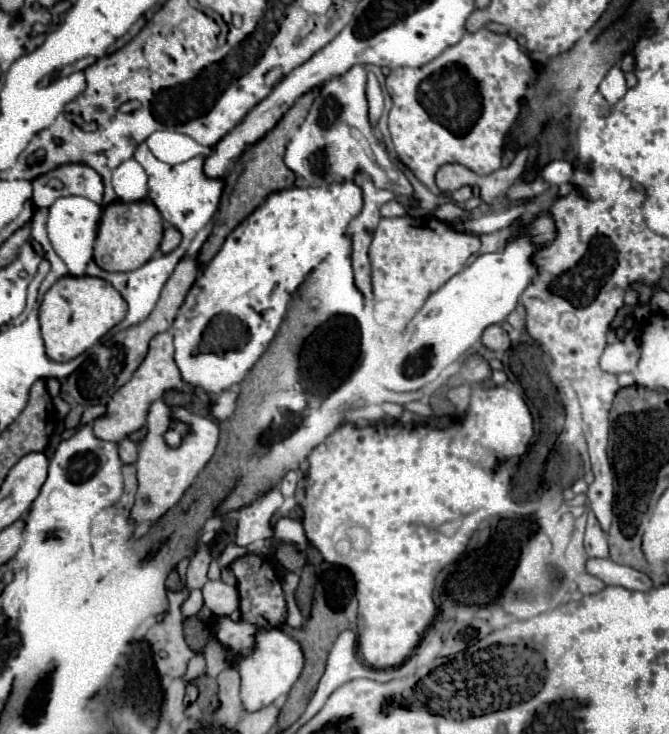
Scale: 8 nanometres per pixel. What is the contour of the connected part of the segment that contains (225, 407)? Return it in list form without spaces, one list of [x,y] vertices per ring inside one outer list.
[[[224,392],[220,394],[220,398],[216,400],[216,404],[212,406],[212,414],[218,418],[218,420],[226,420],[232,410],[234,410],[234,404],[236,404],[236,392]]]

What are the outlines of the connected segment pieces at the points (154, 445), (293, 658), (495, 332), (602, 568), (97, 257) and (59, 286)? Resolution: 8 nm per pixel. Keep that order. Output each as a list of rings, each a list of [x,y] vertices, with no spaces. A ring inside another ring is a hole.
[[[156,400],[150,404],[146,426],[148,426],[148,432],[138,442],[138,460],[136,460],[138,490],[134,496],[134,506],[130,510],[130,518],[134,520],[136,526],[144,522],[156,522],[160,516],[164,516],[182,498],[182,494],[194,482],[200,470],[208,464],[218,444],[218,424],[214,420],[196,416],[182,406],[168,406],[162,400]],[[170,418],[190,422],[192,432],[184,438],[180,448],[168,448],[164,442],[162,434],[166,432]]]
[[[278,628],[258,632],[252,654],[246,658],[240,658],[236,662],[236,670],[240,672],[240,678],[242,678],[240,696],[242,696],[244,708],[254,712],[254,710],[260,710],[260,708],[276,702],[278,696],[288,694],[292,684],[300,676],[302,666],[304,666],[304,654],[302,654],[300,644],[292,636],[284,634]]]
[[[488,326],[482,334],[482,344],[490,350],[508,350],[510,338],[500,326]]]
[[[590,558],[586,562],[586,570],[592,576],[600,578],[608,586],[622,586],[622,588],[628,588],[628,590],[642,590],[642,592],[652,588],[648,574],[634,570],[630,566],[616,564],[610,558]]]
[[[132,202],[132,204],[108,204],[102,220],[100,232],[94,244],[94,262],[108,272],[130,272],[146,264],[154,250],[160,246],[162,240],[162,216],[160,212],[148,202]]]
[[[64,276],[42,298],[38,318],[40,334],[46,344],[46,356],[56,362],[68,362],[98,342],[126,314],[126,304],[114,286],[92,276]]]

